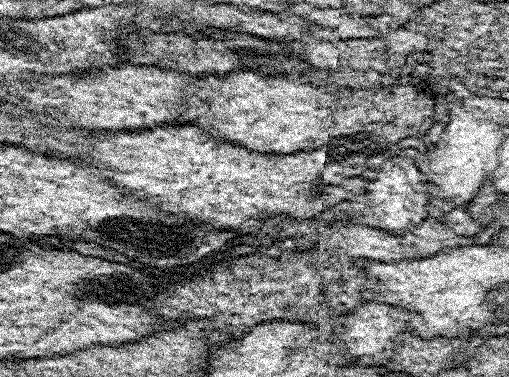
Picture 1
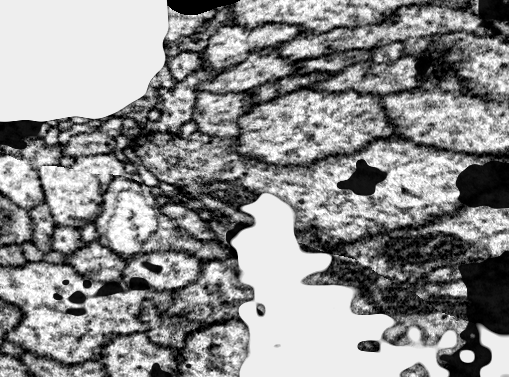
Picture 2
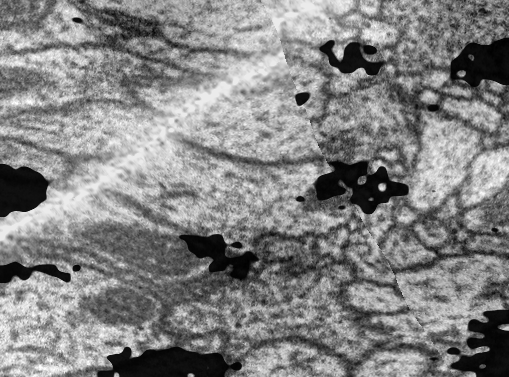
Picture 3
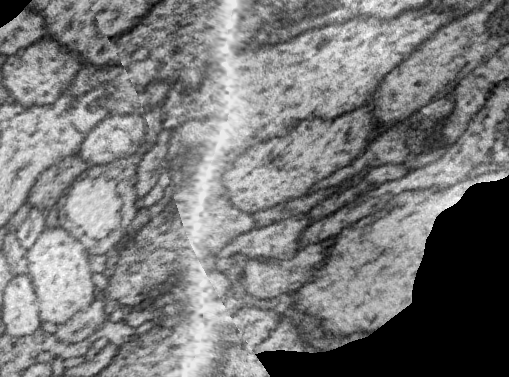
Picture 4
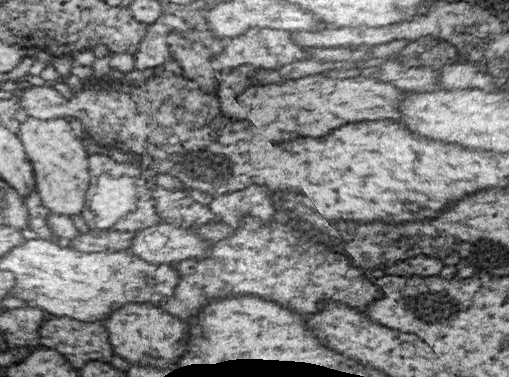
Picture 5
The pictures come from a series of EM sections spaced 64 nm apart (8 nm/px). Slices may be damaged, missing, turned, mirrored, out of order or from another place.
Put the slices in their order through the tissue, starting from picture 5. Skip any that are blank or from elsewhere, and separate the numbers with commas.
5, 4, 2, 1, 3

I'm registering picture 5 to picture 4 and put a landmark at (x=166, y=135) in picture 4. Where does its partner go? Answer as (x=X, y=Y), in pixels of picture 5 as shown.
(x=197, y=197)

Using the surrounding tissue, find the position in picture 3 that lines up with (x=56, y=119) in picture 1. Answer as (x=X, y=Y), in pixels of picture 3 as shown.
(x=15, y=149)

